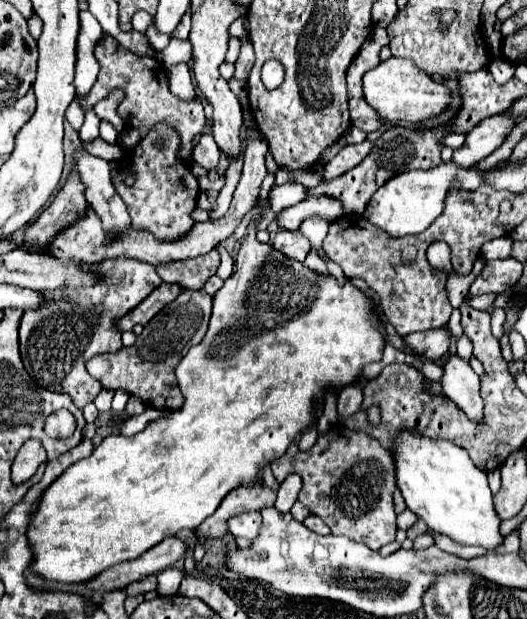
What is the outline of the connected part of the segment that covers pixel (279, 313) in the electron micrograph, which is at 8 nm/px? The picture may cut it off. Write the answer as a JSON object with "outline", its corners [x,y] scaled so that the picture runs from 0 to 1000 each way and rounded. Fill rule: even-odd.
{"outline":[[[505,321],[497,328],[497,334],[486,341],[486,354],[478,354],[471,363],[471,376],[467,376],[459,402],[452,405],[448,435],[444,435],[440,447],[429,451],[425,464],[406,477],[406,499],[402,499],[402,515],[398,515],[398,528],[395,528],[391,544],[383,548],[380,557],[364,561],[357,567],[357,574],[342,583],[342,590],[334,593],[338,622],[353,641],[349,658],[342,664],[326,664],[323,674],[315,674],[315,677],[300,677],[300,680],[285,683],[273,696],[266,696],[250,706],[205,703],[201,709],[194,709],[194,716],[178,725],[178,732],[171,738],[152,742],[140,751],[133,751],[106,777],[99,777],[95,787],[83,790],[83,800],[76,803],[72,822],[57,832],[57,848],[49,858],[57,887],[61,887],[61,910],[57,910],[61,926],[68,926],[91,939],[118,939],[118,942],[167,939],[220,910],[258,903],[262,897],[269,897],[273,890],[281,890],[296,877],[304,877],[307,871],[334,864],[342,855],[372,855],[391,835],[398,835],[410,826],[410,819],[417,816],[417,809],[429,803],[433,793],[440,793],[452,784],[482,784],[482,777],[490,771],[490,758],[497,751],[505,751],[512,742],[535,738],[543,732],[543,725],[554,719],[558,706],[565,700],[573,700],[573,693],[592,687],[592,680],[596,680],[592,651],[600,645],[611,648],[622,628],[649,628],[653,622],[683,616],[687,593],[694,586],[721,583],[732,544],[725,538],[729,528],[717,515],[717,506],[702,506],[702,477],[691,477],[687,470],[668,464],[668,457],[657,457],[653,464],[645,464],[630,444],[626,447],[600,444],[596,438],[581,435],[573,425],[550,422],[535,409],[520,405],[512,396],[493,393],[486,386],[486,373],[490,373],[490,360],[497,357],[497,347],[509,334],[512,334],[512,321]]]}

